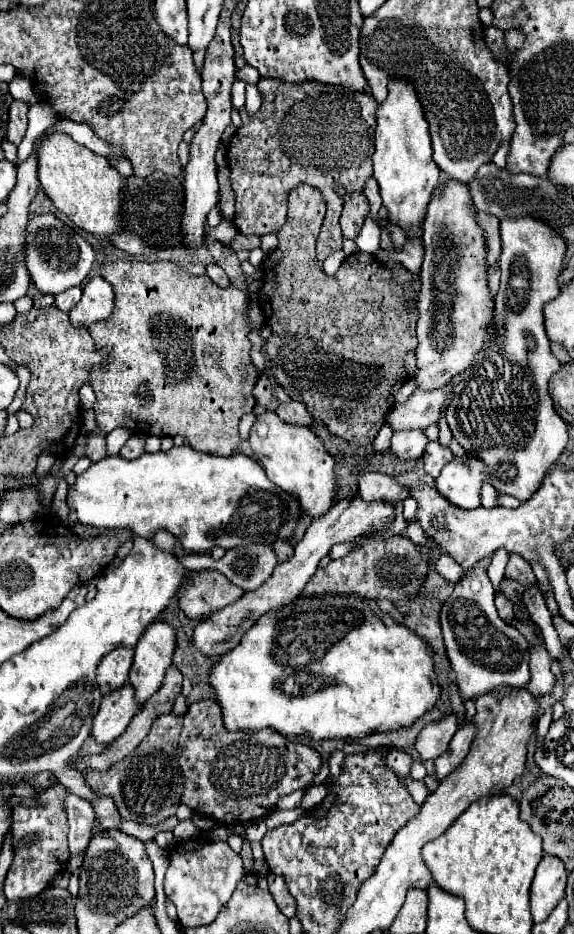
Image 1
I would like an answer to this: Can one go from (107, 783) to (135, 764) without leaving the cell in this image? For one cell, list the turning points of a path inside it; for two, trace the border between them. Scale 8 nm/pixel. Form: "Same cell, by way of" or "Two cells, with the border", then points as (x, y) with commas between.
Same cell, by way of (114, 780)

